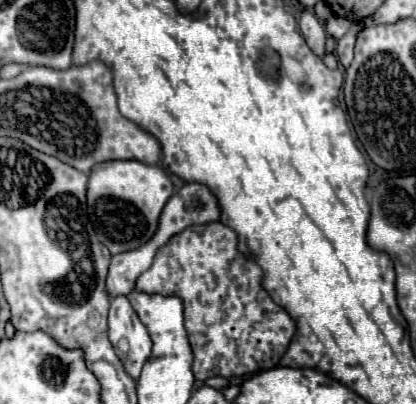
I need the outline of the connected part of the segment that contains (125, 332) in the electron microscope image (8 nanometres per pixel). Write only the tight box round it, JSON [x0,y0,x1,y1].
[109,296,151,380]

